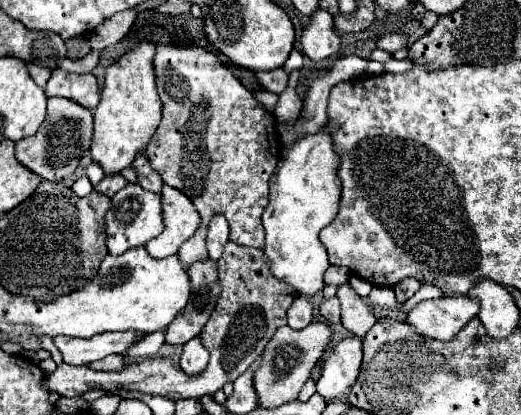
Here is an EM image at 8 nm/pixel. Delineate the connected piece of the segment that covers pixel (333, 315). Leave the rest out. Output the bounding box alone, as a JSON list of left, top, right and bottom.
[320,296,340,324]

